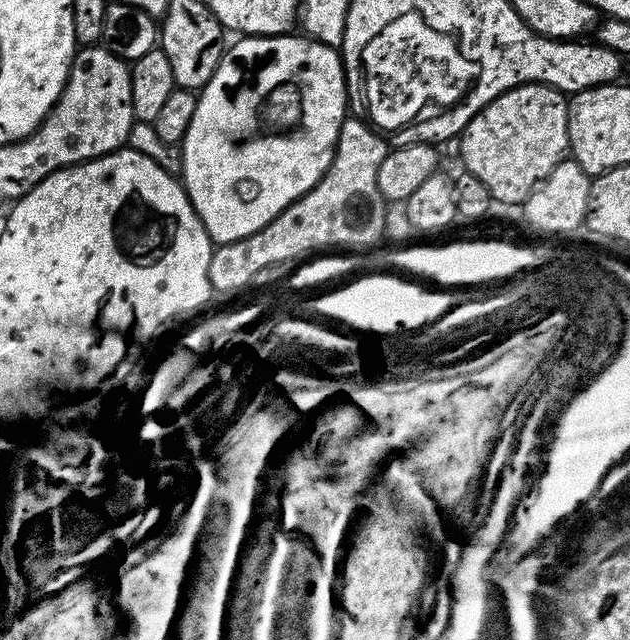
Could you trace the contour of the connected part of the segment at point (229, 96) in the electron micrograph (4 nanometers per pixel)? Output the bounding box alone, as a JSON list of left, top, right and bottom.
[179,33,347,244]

